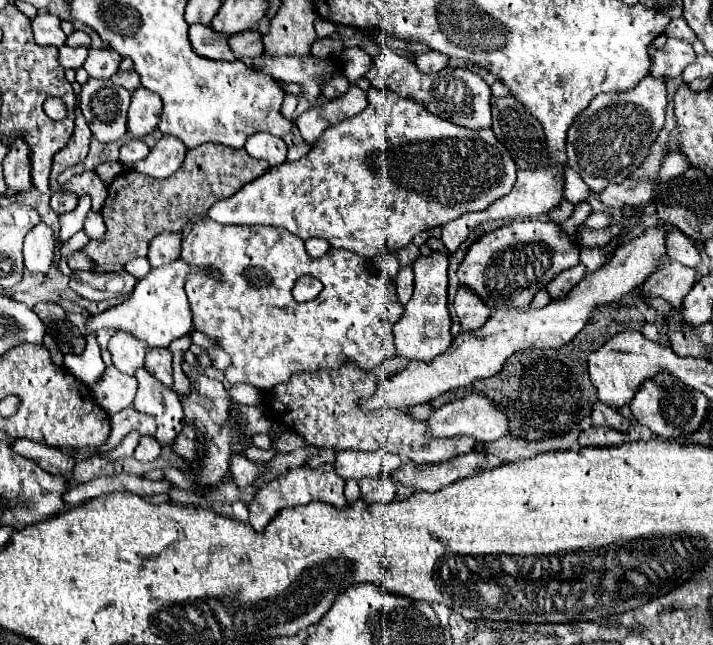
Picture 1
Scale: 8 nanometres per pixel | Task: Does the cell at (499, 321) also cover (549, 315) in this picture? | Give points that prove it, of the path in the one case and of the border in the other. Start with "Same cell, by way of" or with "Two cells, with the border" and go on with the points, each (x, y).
Same cell, by way of (524, 319)

